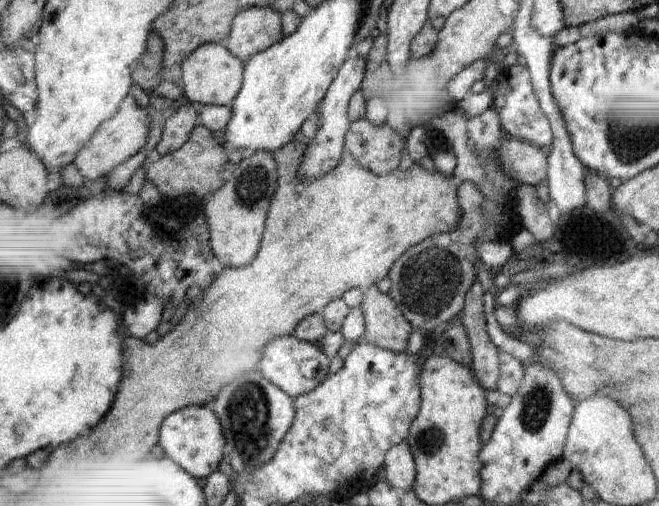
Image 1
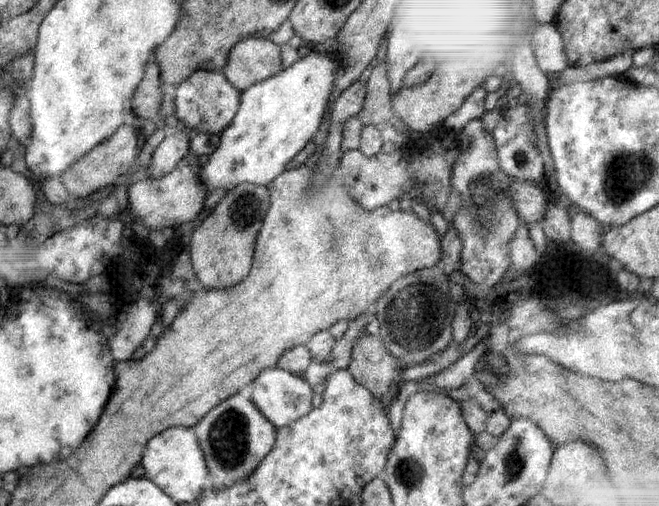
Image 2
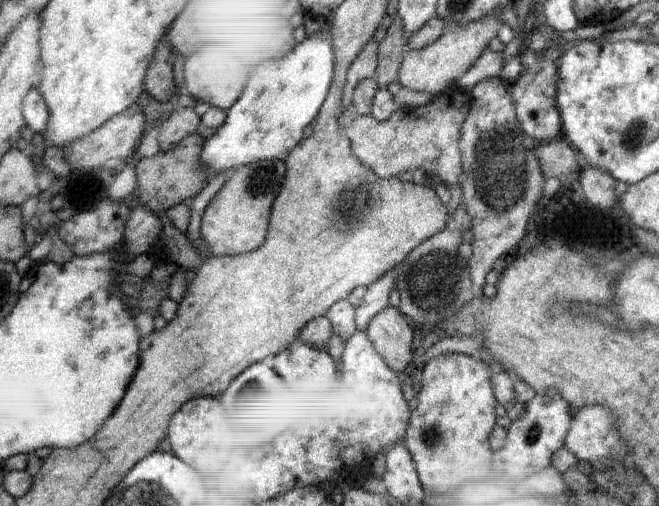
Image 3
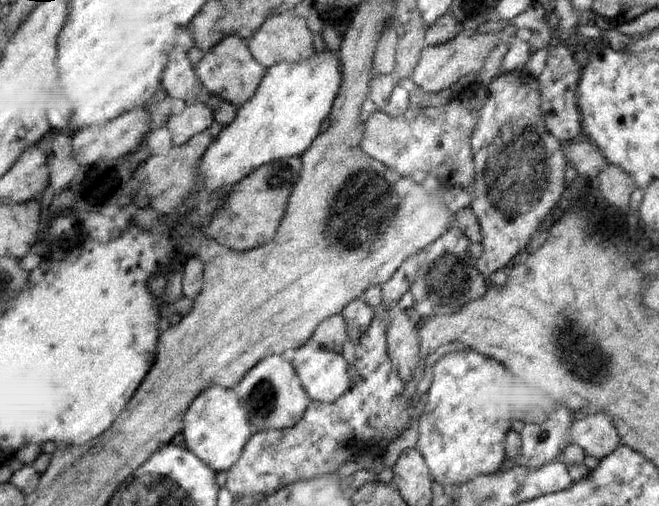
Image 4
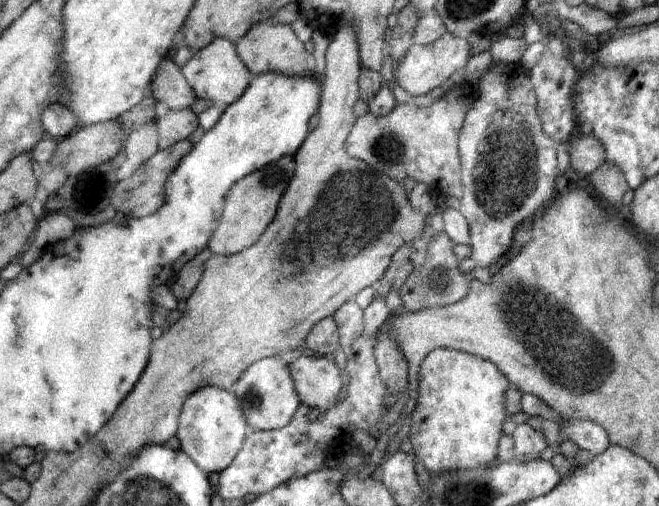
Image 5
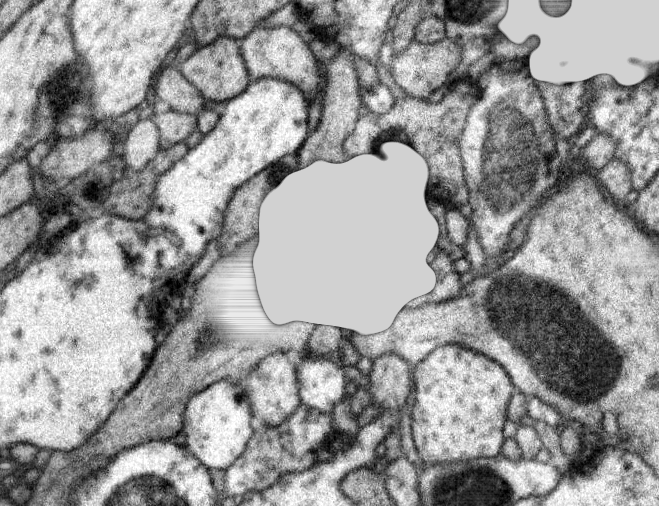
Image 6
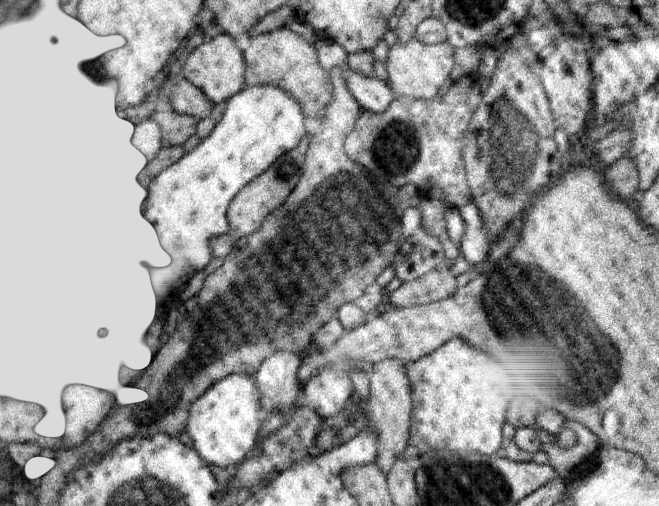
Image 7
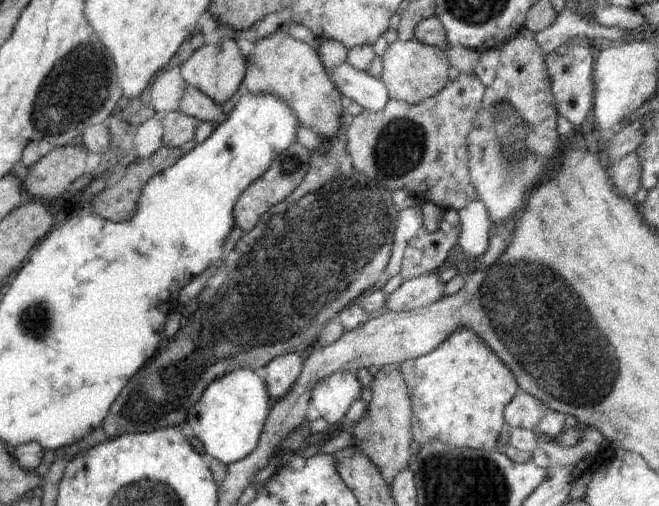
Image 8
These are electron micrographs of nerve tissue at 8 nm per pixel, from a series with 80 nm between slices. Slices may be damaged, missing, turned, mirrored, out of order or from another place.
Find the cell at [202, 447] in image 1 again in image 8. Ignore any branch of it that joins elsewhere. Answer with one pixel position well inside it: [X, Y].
[229, 421]

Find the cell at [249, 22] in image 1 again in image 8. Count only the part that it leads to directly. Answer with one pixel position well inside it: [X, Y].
[280, 65]

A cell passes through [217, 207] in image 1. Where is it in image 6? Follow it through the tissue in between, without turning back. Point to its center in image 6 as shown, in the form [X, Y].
[252, 206]

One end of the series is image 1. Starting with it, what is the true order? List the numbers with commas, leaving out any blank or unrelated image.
1, 2, 3, 4, 5, 6, 7, 8

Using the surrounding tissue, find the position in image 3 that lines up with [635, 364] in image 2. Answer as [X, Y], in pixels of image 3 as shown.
[653, 320]

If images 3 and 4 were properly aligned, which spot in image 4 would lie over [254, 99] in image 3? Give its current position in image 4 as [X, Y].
[268, 96]

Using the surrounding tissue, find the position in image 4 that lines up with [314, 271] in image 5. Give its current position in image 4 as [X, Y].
[326, 268]

